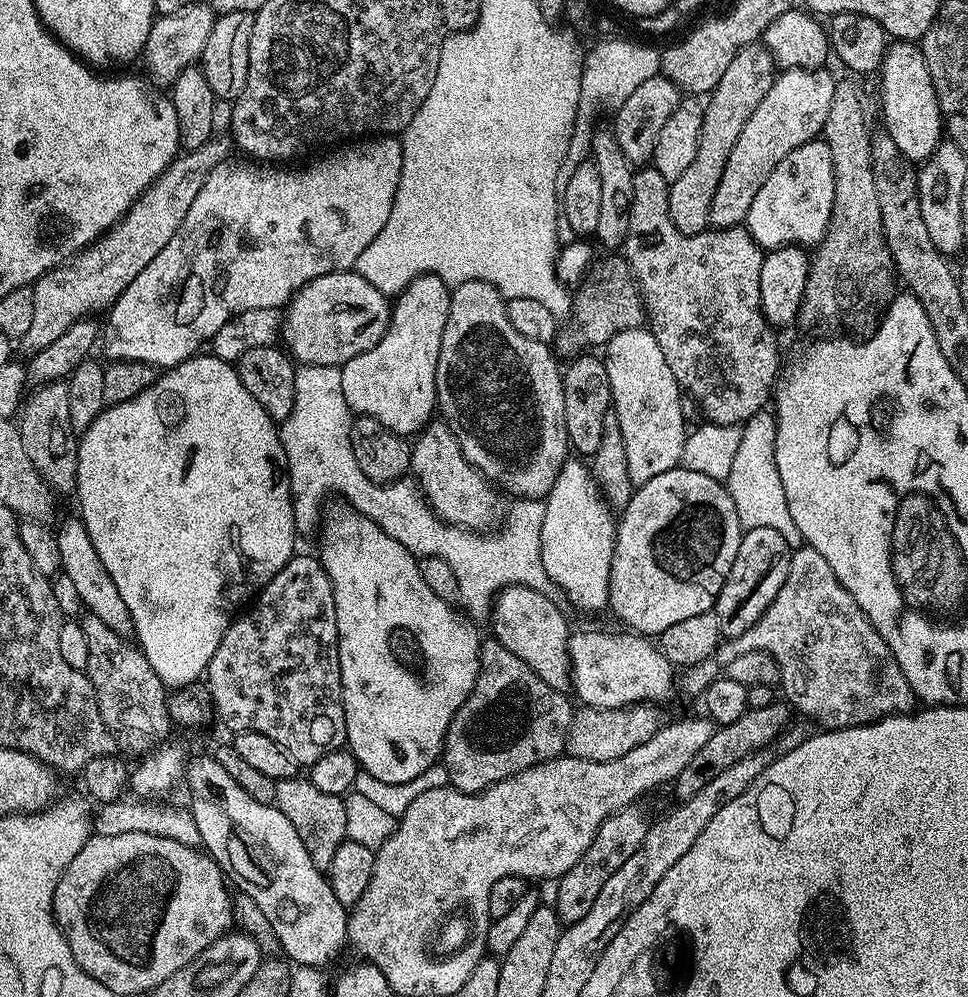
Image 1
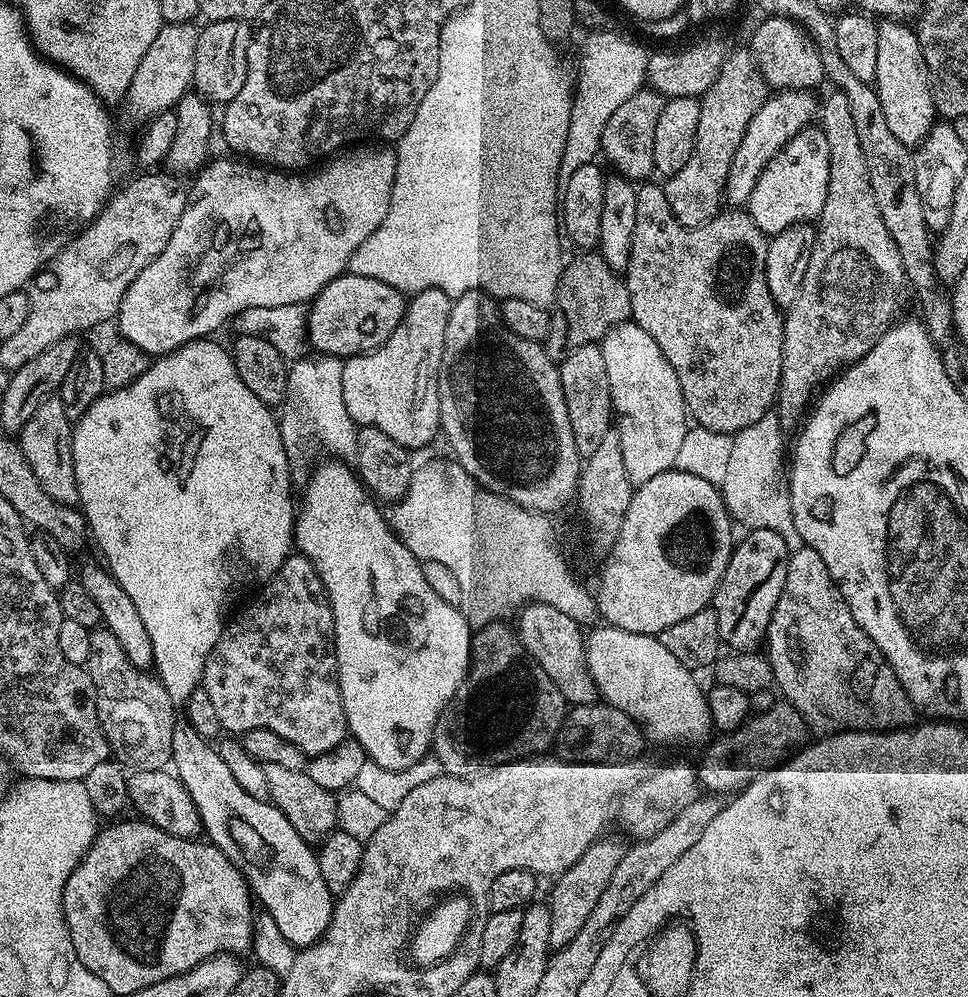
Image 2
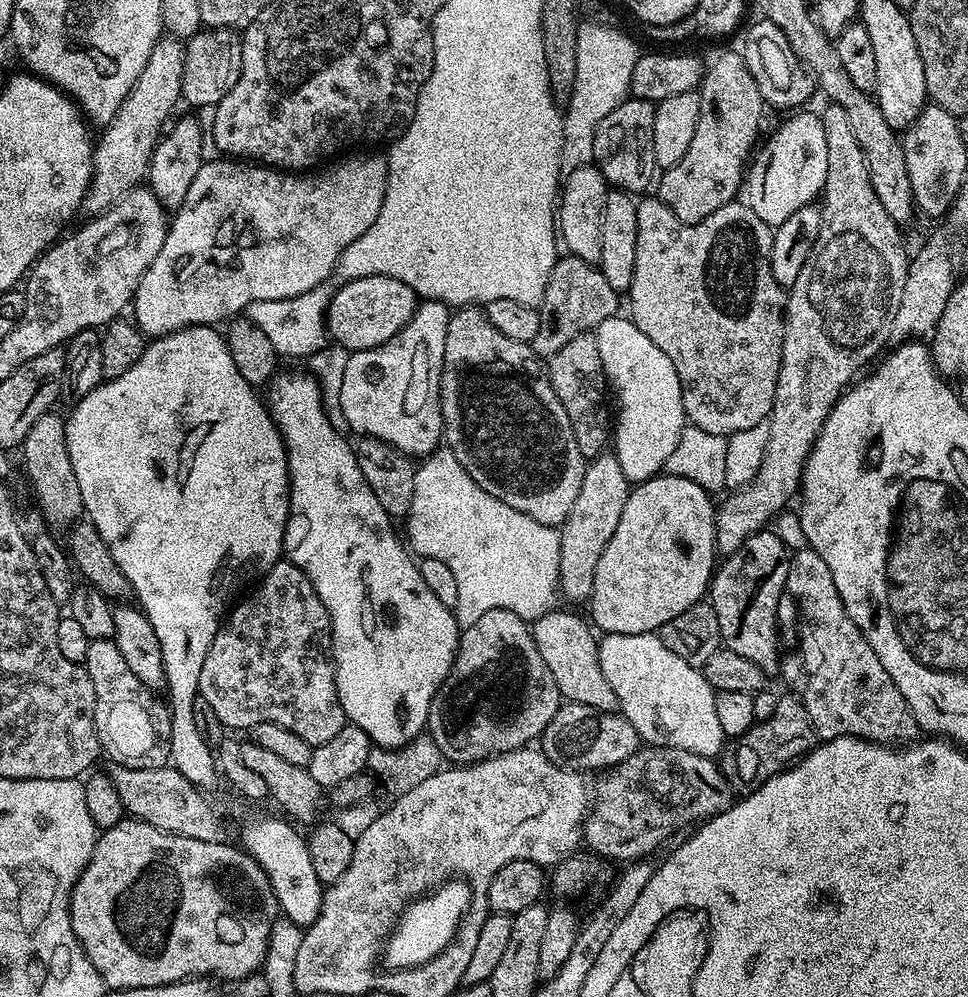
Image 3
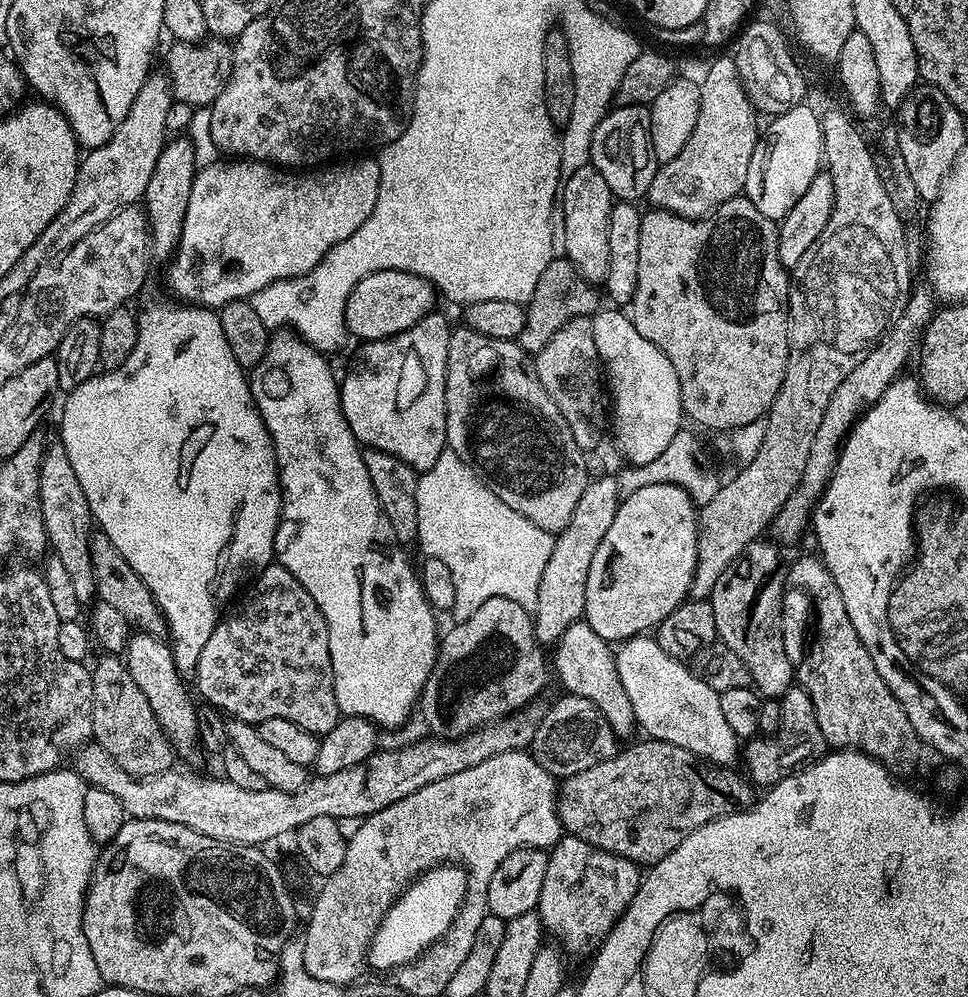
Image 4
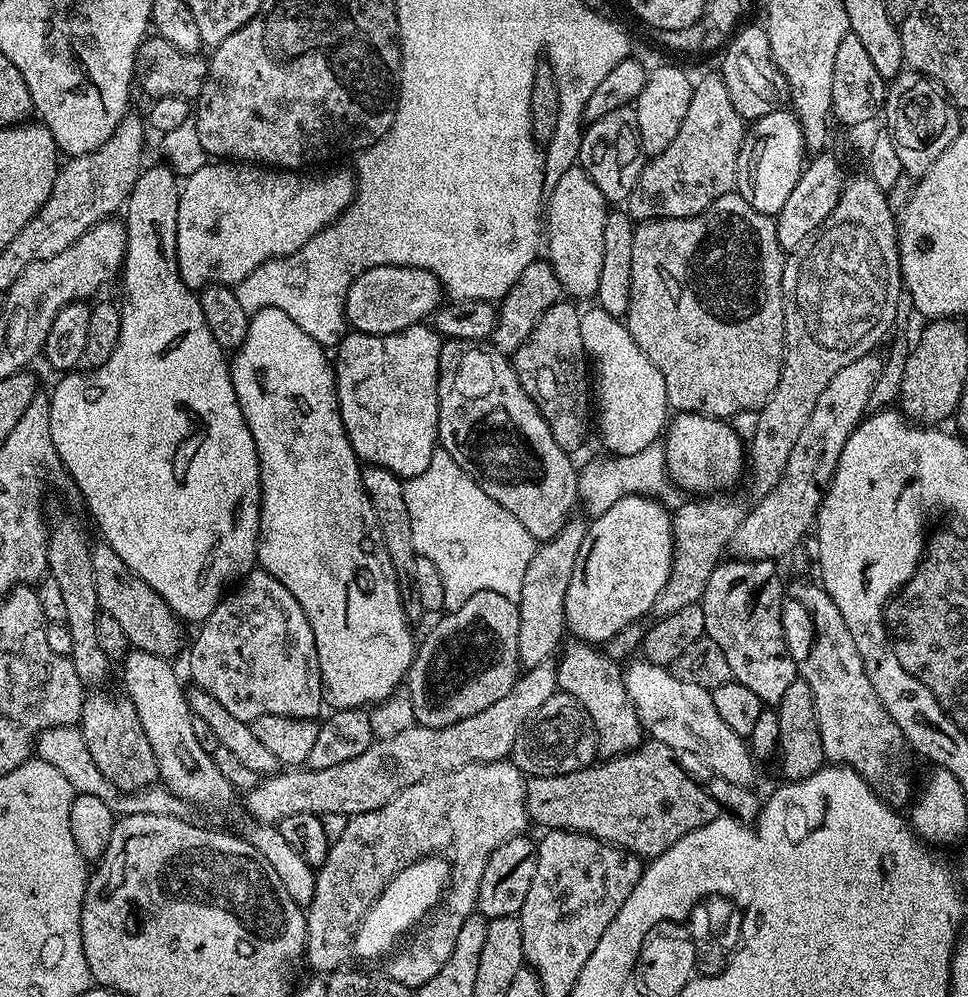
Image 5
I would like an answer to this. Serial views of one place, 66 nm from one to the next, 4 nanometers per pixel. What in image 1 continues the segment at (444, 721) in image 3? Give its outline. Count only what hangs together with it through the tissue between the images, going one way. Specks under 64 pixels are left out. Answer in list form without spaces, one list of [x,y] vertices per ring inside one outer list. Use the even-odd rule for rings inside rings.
[[[495,638],[485,639],[474,690],[454,714],[444,739],[442,763],[449,772],[449,785],[479,794],[522,770],[556,759],[564,752],[574,711],[568,698],[546,686],[518,654],[506,650]]]

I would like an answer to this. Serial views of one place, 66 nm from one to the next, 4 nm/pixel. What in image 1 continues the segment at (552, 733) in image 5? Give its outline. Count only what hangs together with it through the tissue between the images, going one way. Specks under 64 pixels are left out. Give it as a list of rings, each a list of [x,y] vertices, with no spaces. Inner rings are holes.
[[[655,703],[631,704],[628,708],[581,707],[573,711],[570,730],[566,734],[564,752],[590,762],[610,762],[630,754],[634,746],[642,746],[662,727],[660,712]]]

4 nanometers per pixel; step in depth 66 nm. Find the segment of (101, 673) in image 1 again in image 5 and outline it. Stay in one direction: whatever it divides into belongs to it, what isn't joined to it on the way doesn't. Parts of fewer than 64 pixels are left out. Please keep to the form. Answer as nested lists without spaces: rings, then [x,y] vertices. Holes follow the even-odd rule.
[[[108,692],[89,695],[85,699],[79,723],[86,738],[86,746],[96,756],[96,764],[120,791],[134,792],[151,788],[160,780],[160,762],[155,748],[144,732],[138,710],[127,695],[111,696]]]

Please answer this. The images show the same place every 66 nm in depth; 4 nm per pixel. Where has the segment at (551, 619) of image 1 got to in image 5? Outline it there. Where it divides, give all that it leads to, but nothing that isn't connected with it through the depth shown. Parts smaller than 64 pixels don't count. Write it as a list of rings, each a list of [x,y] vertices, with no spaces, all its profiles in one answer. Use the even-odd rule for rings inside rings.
[[[572,642],[563,649],[564,658],[558,667],[557,680],[561,693],[578,698],[590,714],[596,727],[598,744],[608,754],[628,753],[635,749],[636,722],[634,701],[628,693],[628,682],[621,665],[608,655],[607,651],[587,642]],[[569,647],[569,648],[568,648]],[[568,648],[568,649],[567,649]],[[633,714],[633,717],[632,717]]]

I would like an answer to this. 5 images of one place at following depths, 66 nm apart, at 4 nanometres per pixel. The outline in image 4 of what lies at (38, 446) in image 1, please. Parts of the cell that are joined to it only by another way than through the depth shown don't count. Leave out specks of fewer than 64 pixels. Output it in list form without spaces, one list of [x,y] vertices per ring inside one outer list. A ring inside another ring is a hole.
[[[53,442],[52,445],[49,443],[45,447],[44,457],[40,460],[38,494],[48,543],[51,551],[56,551],[56,556],[60,559],[59,567],[66,574],[70,574],[70,582],[74,582],[75,603],[80,606],[91,605],[97,599],[88,553],[88,539],[93,534],[94,521],[90,506],[86,502],[86,494],[82,494],[82,486],[78,486],[78,474],[74,474],[74,466],[70,466],[70,458],[63,444],[59,442]]]

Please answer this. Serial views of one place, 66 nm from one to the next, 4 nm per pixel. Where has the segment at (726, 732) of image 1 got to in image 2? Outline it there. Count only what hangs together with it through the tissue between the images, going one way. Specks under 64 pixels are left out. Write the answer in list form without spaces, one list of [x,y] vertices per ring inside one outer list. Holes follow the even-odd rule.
[[[778,702],[770,706],[770,710],[745,720],[744,725],[731,735],[721,735],[717,744],[709,746],[708,757],[698,764],[699,783],[708,790],[743,786],[757,774],[783,765],[793,749],[805,743],[804,732],[806,733],[804,715],[793,704]],[[736,780],[738,784],[735,786]]]

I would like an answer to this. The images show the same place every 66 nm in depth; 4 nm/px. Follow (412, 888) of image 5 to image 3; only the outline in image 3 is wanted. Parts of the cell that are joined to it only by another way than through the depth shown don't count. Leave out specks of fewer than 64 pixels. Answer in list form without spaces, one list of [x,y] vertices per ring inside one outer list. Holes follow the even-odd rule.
[[[453,878],[430,895],[409,904],[385,941],[382,949],[383,965],[385,963],[391,971],[406,970],[430,962],[439,955],[454,937],[459,921],[471,902],[471,890],[467,881]]]

